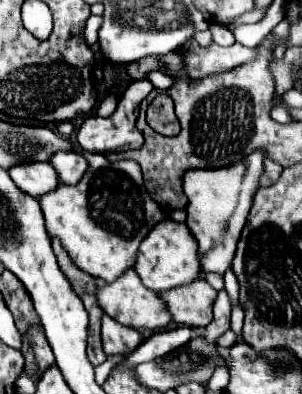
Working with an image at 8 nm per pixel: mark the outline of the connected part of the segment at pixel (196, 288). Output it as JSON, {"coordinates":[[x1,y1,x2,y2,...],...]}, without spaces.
{"coordinates":[[201,277,189,287,175,287,161,293,175,323,187,327,205,327,213,319,213,301,217,291]]}

